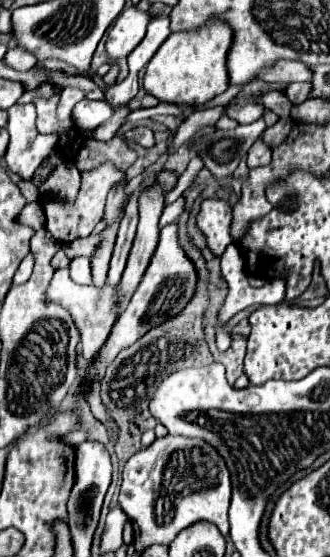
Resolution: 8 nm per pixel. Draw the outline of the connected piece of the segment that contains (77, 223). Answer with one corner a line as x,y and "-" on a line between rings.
103,164
91,172
83,172
83,184
79,190
79,196
75,200
75,204
63,204
59,200
43,200
43,210
45,210
45,228
51,232
51,236
61,242
61,244
69,244
75,238
87,238
93,228
99,224
101,216
103,216
103,208
105,208
105,196
109,192
109,188
115,182
123,180
123,172
117,170
113,164

